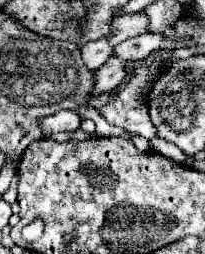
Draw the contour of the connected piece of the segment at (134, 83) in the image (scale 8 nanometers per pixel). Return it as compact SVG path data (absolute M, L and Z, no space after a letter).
M145 58L145 60L139 60L139 62L129 62L129 74L125 78L125 82L115 88L115 96L111 98L111 102L103 108L99 108L101 116L115 124L115 126L121 126L125 128L127 132L135 134L135 136L143 136L147 140L151 140L157 130L153 130L153 124L149 122L149 114L147 114L147 92L149 92L149 86L153 84L153 78L157 76L157 70L161 70L161 66L167 66L167 60L165 62L159 62L155 64L153 58Z

